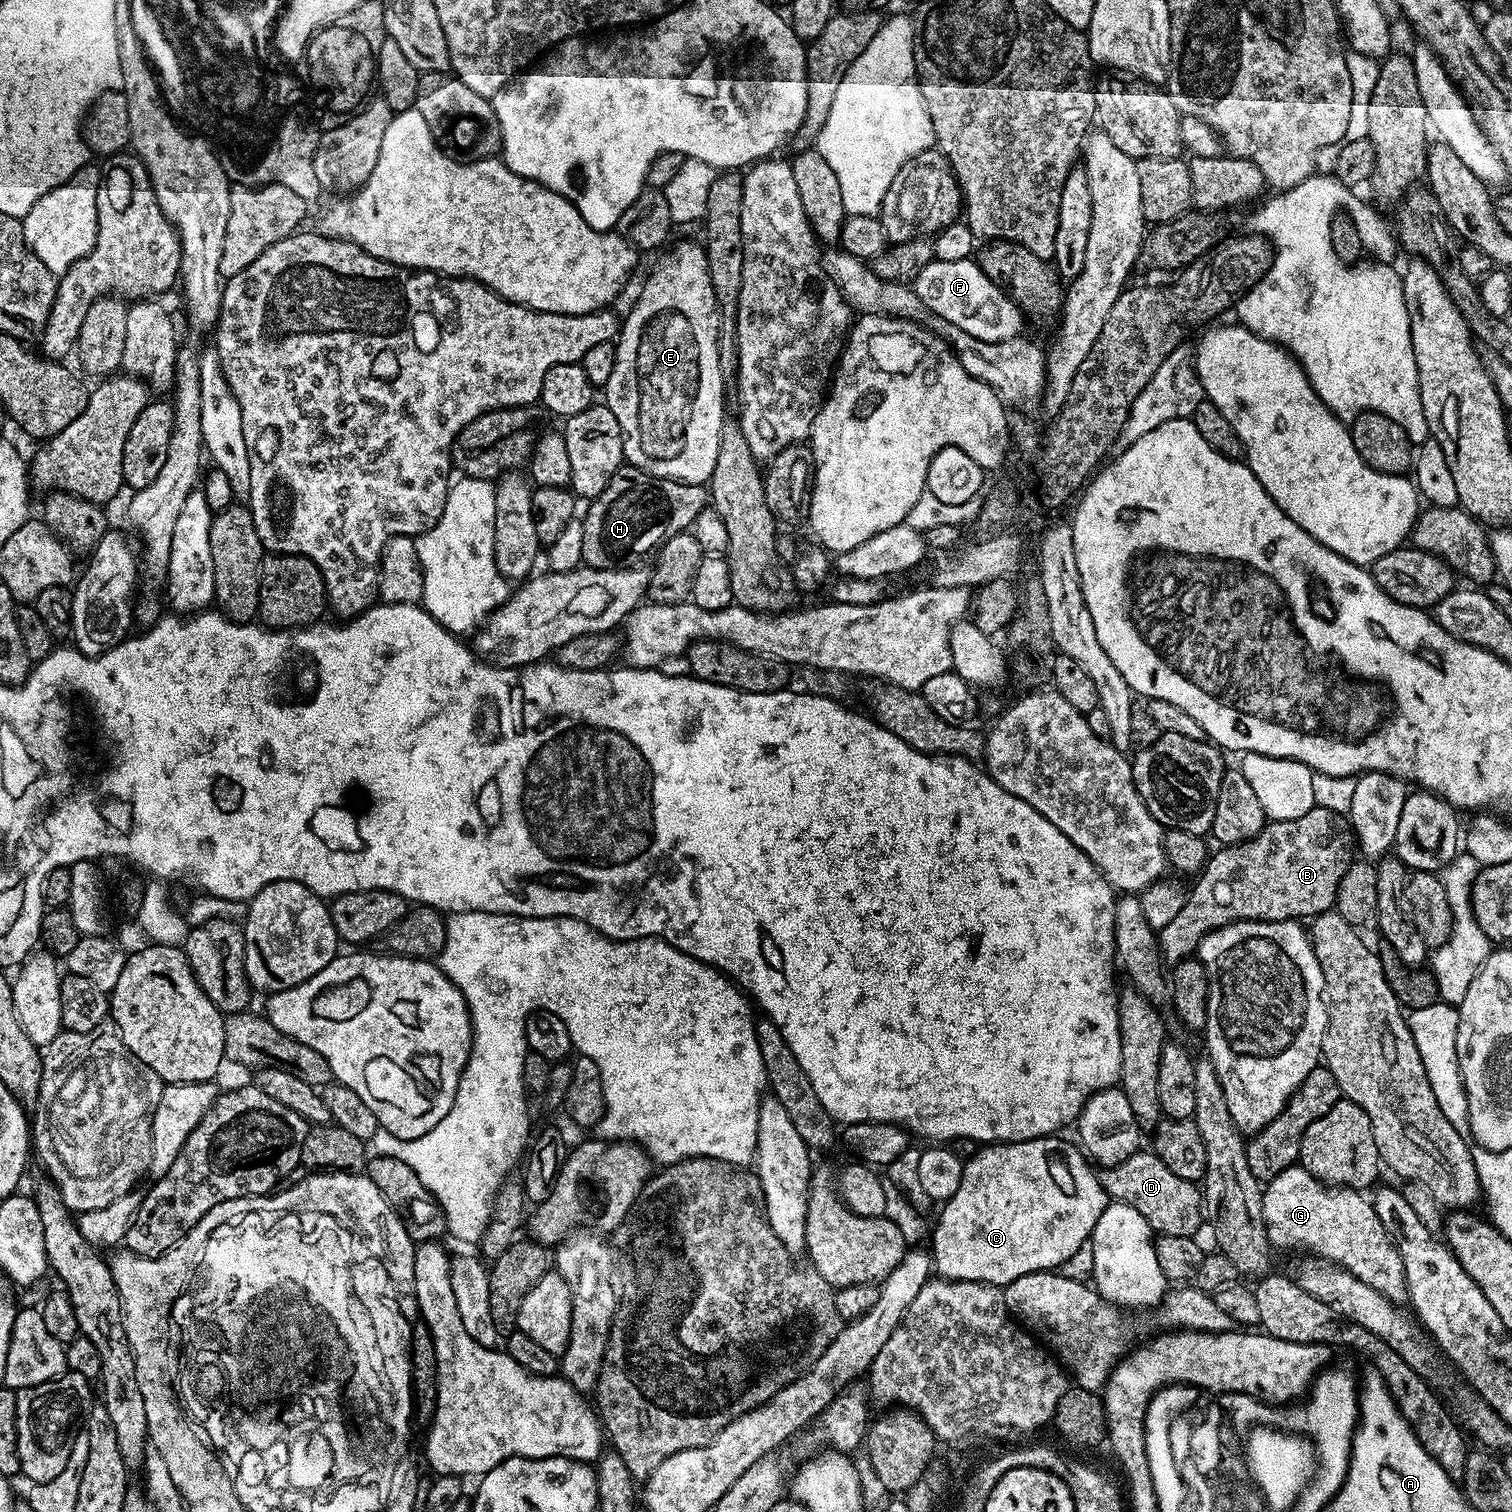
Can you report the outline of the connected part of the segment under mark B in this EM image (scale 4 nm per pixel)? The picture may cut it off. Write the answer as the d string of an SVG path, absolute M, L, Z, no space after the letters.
M1314 807L1302 818L1273 820L1265 823L1254 838L1241 844L1225 844L1209 855L1198 875L1196 885L1185 895L1182 910L1166 926L1158 929L1158 947L1165 965L1177 964L1197 951L1200 939L1215 928L1235 920L1291 920L1311 918L1335 905L1336 890L1347 868L1353 864L1354 833L1347 815L1336 810Z

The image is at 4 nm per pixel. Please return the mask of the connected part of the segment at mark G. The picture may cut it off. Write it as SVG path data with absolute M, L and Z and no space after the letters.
M1293 1166L1282 1170L1282 1174L1267 1181L1264 1188L1262 1214L1264 1224L1268 1228L1269 1245L1276 1247L1277 1244L1280 1248L1305 1248L1305 1253L1315 1254L1322 1260L1331 1260L1339 1268L1345 1268L1350 1274L1354 1274L1354 1278L1366 1282L1366 1286L1374 1286L1374 1290L1378 1290L1393 1302L1408 1300L1402 1254L1388 1235L1388 1231L1382 1226L1371 1199L1363 1191L1329 1186L1314 1174L1307 1172L1305 1168Z

